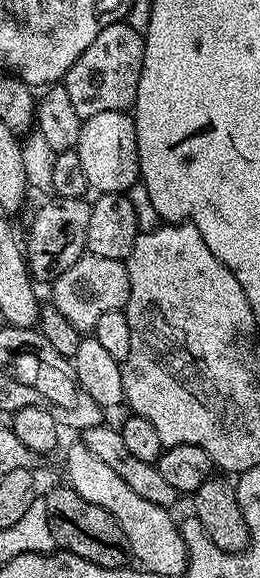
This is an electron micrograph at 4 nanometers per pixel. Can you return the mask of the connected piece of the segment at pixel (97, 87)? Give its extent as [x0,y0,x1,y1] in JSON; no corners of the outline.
[61,20,145,117]

